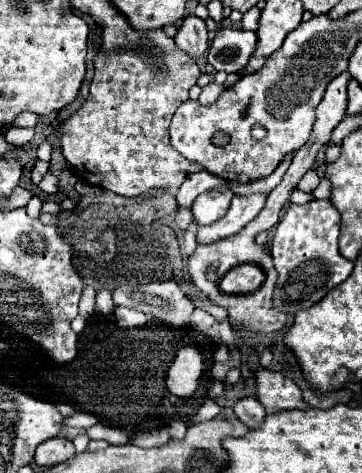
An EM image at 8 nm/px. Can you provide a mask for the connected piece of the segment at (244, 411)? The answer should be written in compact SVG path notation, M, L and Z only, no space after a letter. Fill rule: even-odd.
M243 398L233 406L237 418L247 424L249 428L259 428L265 420L265 408L261 406L261 402L257 398Z

